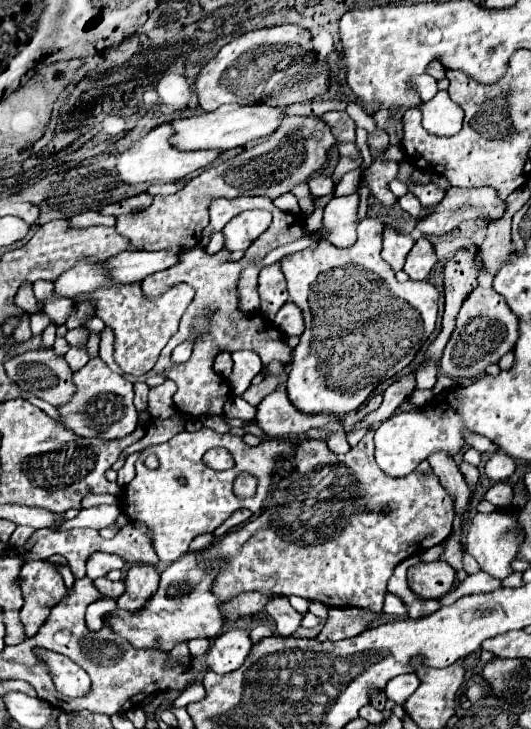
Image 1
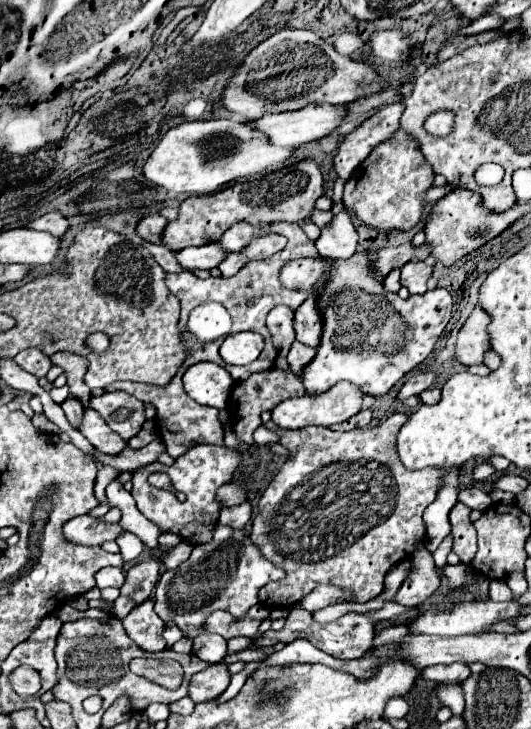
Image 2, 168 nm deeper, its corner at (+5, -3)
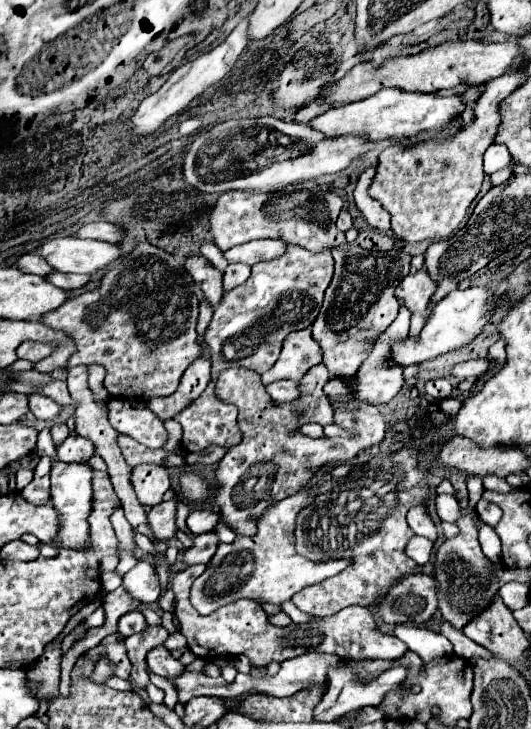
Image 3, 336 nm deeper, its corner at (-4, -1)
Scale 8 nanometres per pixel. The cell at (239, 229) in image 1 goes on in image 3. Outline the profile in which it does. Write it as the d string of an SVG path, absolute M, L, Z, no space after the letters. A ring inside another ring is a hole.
M229 264L227 270L223 272L223 288L233 290L241 286L251 274L251 268L247 264Z

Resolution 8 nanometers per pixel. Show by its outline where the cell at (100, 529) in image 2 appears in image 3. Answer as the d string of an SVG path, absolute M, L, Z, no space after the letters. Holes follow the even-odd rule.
M171 498L169 502L161 502L159 506L155 506L149 514L147 520L153 528L153 534L159 540L171 540L175 538L179 526L177 526L177 498Z

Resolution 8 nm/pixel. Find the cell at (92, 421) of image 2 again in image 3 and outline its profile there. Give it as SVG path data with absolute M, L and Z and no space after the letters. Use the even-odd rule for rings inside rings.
M137 466L131 472L131 482L141 506L153 508L163 502L163 494L169 490L169 474L163 466Z

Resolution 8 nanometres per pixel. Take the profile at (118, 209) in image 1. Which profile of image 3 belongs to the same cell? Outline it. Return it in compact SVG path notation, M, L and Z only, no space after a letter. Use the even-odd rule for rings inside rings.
M191 254L185 262L185 268L191 272L193 280L199 284L199 288L203 290L205 300L213 306L217 306L217 302L221 302L223 296L223 286L221 286L221 272L213 266L207 266L203 262L201 256Z

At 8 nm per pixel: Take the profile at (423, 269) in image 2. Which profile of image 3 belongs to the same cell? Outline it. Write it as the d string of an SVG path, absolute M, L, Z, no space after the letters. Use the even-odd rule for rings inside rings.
M425 270L409 274L395 288L395 296L399 298L399 302L411 314L415 314L415 312L423 314L427 310L427 306L429 306L429 300L433 296L433 292L435 292L435 282L429 278L429 274Z

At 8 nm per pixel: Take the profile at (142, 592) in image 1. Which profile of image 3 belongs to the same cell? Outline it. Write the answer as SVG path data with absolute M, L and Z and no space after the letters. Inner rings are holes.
M163 644L149 650L147 666L151 672L155 672L157 676L163 676L163 678L175 678L175 674L183 674L183 666L171 656L169 650L165 650Z

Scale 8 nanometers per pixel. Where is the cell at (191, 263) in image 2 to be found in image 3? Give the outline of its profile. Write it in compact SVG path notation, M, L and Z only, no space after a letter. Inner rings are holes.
M277 238L277 240L253 240L241 246L235 246L231 250L225 250L223 256L227 258L227 262L243 262L243 264L257 264L263 260L271 260L271 258L279 258L283 256L287 250L287 242Z

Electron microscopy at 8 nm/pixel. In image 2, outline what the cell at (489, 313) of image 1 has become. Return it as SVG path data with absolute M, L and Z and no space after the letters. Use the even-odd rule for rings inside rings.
M476 304L464 326L458 330L456 336L456 362L464 366L474 366L474 364L484 364L484 354L492 348L490 346L490 314Z

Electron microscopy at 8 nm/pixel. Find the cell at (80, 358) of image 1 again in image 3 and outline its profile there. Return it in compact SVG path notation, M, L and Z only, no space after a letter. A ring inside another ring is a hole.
M117 508L111 520L113 520L113 528L115 528L115 534L117 534L117 540L119 540L119 546L117 546L117 556L119 556L119 560L121 560L121 554L123 554L123 552L135 554L135 550L137 550L135 532L133 532L131 524L129 524L129 522L125 520L125 516L123 516L123 508Z

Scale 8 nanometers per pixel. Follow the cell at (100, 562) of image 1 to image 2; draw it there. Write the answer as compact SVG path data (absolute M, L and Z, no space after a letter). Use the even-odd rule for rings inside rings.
M106 566L106 568L98 570L98 576L96 576L96 586L98 588L106 588L106 586L118 588L122 582L124 582L124 570L122 568Z

